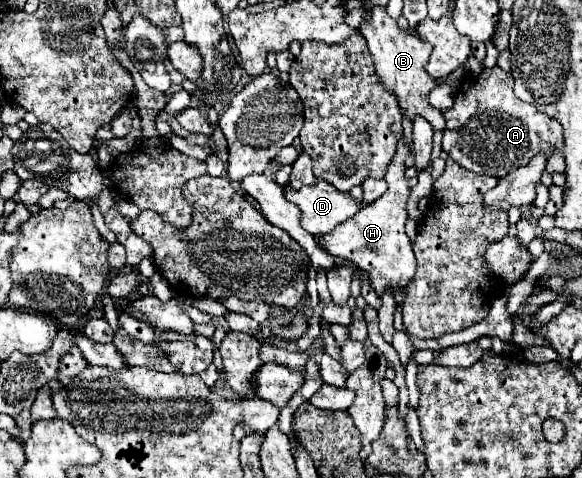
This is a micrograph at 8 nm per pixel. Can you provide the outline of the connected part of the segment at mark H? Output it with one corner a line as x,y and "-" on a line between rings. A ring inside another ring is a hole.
402,136
398,142
396,156
390,162
384,176
388,182
386,194
380,196
376,202
364,206
364,210
356,212
352,218
336,226
330,234
320,236
320,244
330,254
350,260
370,274
378,296
382,296
382,292
388,286
392,286
394,290
398,290
400,286
406,286
416,272
416,258
412,254
412,244
404,232
404,224
408,220
406,204
410,198
410,182
406,178
406,164
404,164
408,156
410,156
410,146

